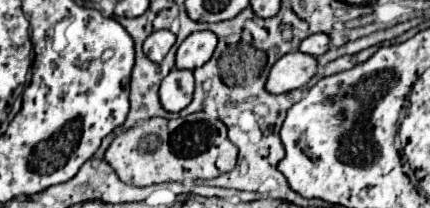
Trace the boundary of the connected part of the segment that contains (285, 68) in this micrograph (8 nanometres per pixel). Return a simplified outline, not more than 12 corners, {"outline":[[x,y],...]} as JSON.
{"outline":[[294,51],[268,73],[268,93],[288,93],[310,81],[316,59]]}

